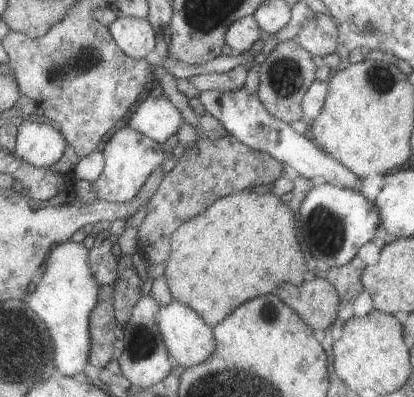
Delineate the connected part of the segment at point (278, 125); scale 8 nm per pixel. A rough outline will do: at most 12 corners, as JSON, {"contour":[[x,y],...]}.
{"contour":[[213,89],[207,112],[251,148],[309,178],[362,178],[273,116],[258,92]]}

